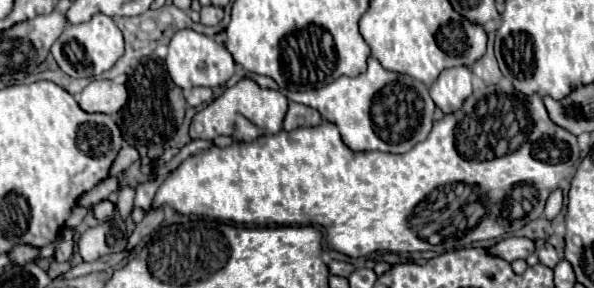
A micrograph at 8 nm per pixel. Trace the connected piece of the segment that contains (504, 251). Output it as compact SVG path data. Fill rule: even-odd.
M511 237L511 239L503 239L503 241L497 241L495 245L487 247L487 251L499 259L505 259L505 261L515 261L515 259L527 259L533 251L535 251L535 245L533 241L525 239L525 237Z

